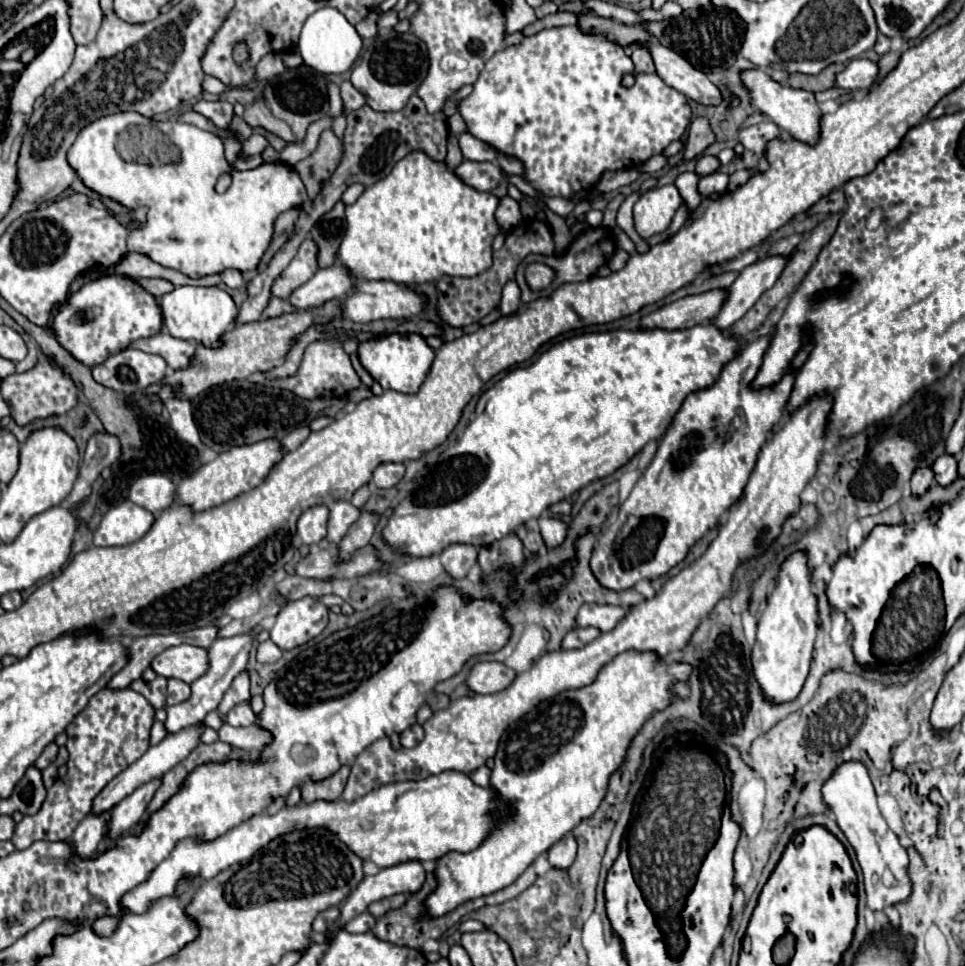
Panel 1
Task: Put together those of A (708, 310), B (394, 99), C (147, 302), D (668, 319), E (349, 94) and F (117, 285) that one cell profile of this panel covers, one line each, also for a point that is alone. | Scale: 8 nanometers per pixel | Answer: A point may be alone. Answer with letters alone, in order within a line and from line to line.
A D
B
C F
E

